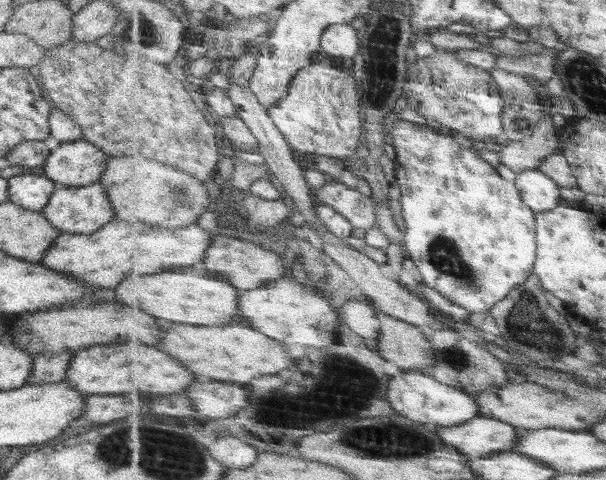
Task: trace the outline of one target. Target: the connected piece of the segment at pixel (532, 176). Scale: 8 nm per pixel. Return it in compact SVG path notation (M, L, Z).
M539 169L524 170L516 173L514 182L522 191L522 199L537 213L554 210L562 203L561 185L546 172Z

